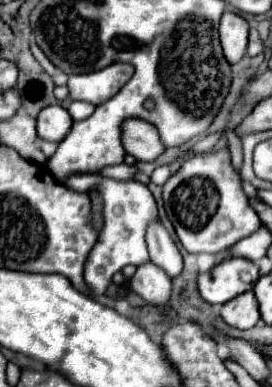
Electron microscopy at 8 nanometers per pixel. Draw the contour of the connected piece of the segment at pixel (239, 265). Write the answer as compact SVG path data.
M224 259L220 265L216 265L212 271L202 273L198 277L198 289L204 301L208 303L226 303L232 301L234 297L250 291L252 285L244 283L240 279L240 273L256 273L254 263L248 259Z

